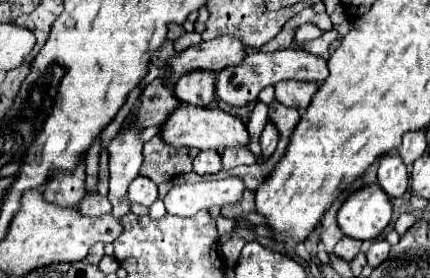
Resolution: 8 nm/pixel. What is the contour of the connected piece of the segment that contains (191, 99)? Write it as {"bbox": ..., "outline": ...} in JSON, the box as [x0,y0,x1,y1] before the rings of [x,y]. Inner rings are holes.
{"bbox":[176,70,216,106],"outline":[[[194,70],[176,82],[176,98],[194,106],[208,106],[216,94],[216,74],[210,70]]]}

